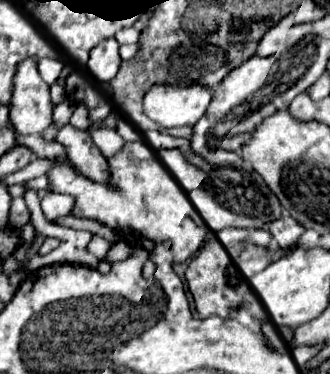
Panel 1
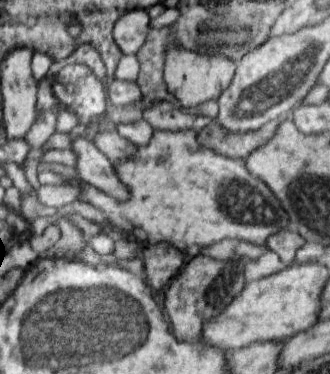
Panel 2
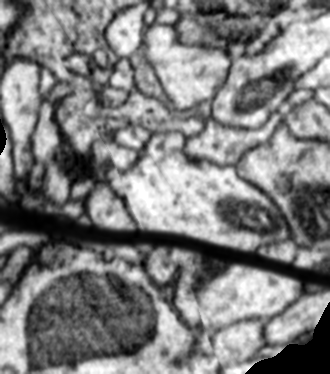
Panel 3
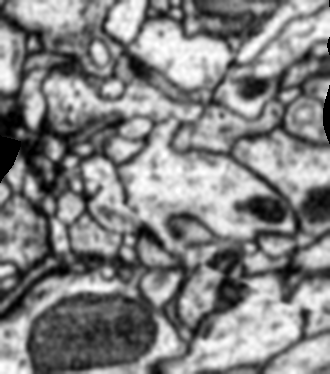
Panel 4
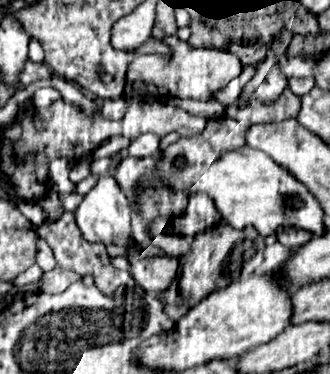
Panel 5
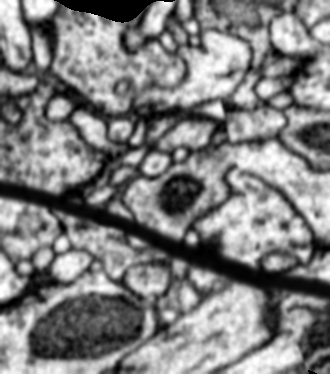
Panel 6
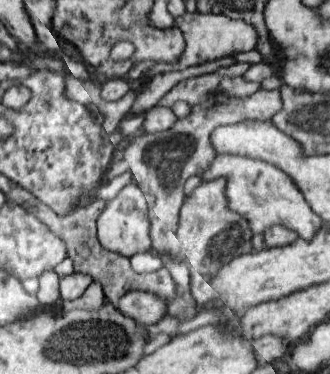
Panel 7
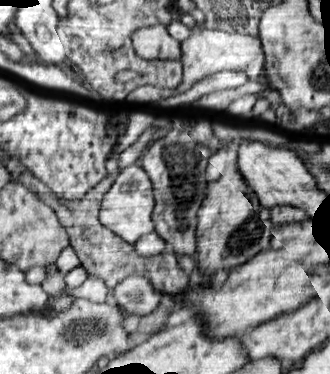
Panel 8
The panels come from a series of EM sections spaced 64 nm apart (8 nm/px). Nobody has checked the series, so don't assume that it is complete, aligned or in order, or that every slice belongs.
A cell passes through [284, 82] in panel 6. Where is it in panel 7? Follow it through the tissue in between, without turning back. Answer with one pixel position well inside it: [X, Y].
[258, 73]

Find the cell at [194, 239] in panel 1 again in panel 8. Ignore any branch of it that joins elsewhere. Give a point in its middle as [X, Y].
[135, 295]

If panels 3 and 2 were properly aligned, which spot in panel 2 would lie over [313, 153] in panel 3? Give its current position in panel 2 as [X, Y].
[320, 153]

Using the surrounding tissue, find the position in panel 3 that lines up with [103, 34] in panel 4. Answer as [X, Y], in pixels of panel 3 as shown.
[105, 43]

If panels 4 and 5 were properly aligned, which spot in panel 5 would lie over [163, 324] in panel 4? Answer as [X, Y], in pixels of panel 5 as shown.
[161, 306]

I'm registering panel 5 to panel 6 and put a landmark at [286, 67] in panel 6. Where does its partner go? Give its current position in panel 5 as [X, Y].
[299, 49]

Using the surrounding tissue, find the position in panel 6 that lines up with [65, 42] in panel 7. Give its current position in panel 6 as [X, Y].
[70, 79]

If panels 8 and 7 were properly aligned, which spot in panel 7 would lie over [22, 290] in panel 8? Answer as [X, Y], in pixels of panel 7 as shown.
[21, 302]

